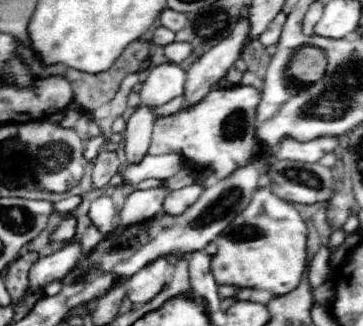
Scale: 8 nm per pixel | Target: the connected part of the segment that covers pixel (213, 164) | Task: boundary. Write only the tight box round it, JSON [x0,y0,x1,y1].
[147,85,261,179]

